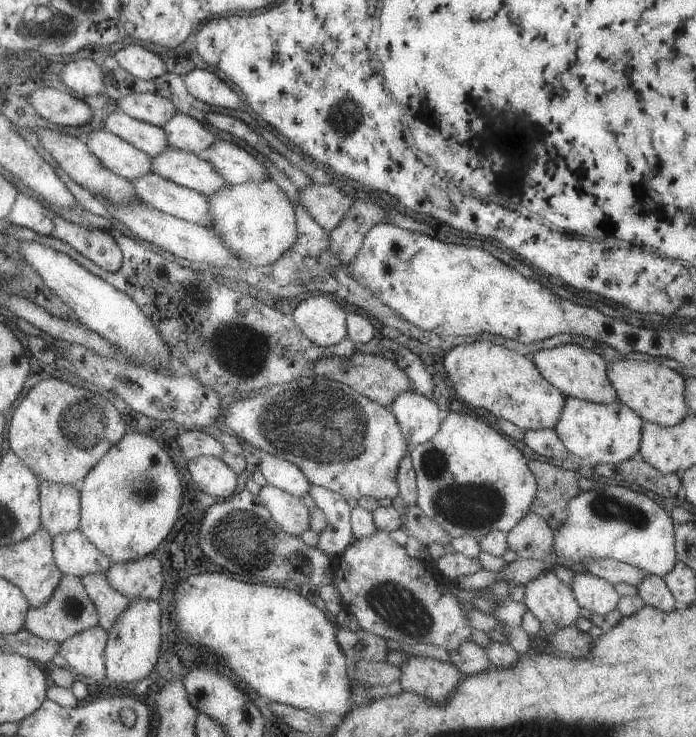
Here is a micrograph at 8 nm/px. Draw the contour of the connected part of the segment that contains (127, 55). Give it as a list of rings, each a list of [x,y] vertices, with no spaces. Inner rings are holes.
[[[143,46],[123,48],[121,52],[117,52],[117,60],[125,70],[140,79],[153,80],[167,72],[167,64],[163,62],[163,58]]]

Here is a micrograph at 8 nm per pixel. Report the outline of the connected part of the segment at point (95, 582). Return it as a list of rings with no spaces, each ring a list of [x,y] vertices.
[[[89,574],[82,581],[100,611],[100,625],[109,632],[121,614],[132,605],[132,599],[113,588],[106,574]]]

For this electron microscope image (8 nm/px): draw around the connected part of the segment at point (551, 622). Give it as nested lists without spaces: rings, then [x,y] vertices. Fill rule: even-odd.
[[[549,570],[524,585],[524,606],[539,621],[547,636],[553,635],[558,627],[575,625],[580,607],[572,591],[564,586]]]

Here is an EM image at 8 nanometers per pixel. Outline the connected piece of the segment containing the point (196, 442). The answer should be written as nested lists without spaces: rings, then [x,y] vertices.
[[[186,429],[185,432],[179,434],[177,438],[181,450],[185,452],[185,456],[190,459],[197,457],[214,456],[221,458],[225,454],[225,446],[217,440],[217,437],[209,436],[207,432],[201,429]]]

